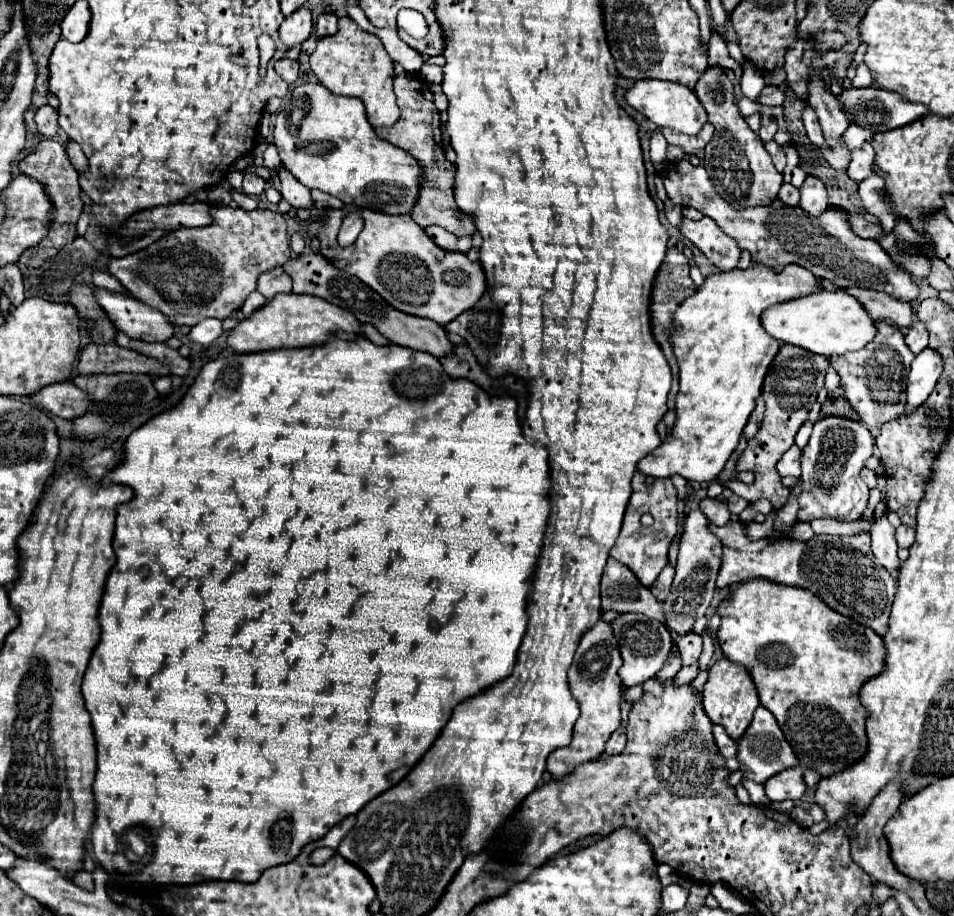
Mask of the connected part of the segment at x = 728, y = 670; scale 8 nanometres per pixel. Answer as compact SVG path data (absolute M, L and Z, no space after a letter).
M723 658L711 666L709 680L703 688L703 708L705 708L707 716L711 718L713 724L721 724L733 740L739 740L745 734L747 726L753 720L753 712L759 706L757 688L753 684L751 674L747 674L747 672L749 672L747 668Z

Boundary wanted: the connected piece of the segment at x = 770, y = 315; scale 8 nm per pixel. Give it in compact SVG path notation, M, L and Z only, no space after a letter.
M845 290L837 292L815 292L801 298L793 298L789 302L775 304L761 314L761 324L769 336L777 342L793 344L813 354L831 358L833 354L845 354L853 350L861 350L875 338L875 324L863 312L863 306L855 302Z

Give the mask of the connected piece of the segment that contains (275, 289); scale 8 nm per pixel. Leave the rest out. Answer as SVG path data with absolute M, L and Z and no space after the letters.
M281 266L271 268L259 276L257 292L261 292L267 300L275 298L281 292L291 292L291 276Z

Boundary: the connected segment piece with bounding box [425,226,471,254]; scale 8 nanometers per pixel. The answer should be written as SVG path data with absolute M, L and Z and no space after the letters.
M429 226L425 228L427 236L441 248L441 250L447 250L447 252L463 252L467 254L471 250L471 236L455 236L455 234L449 234L447 230L439 228L439 226Z

